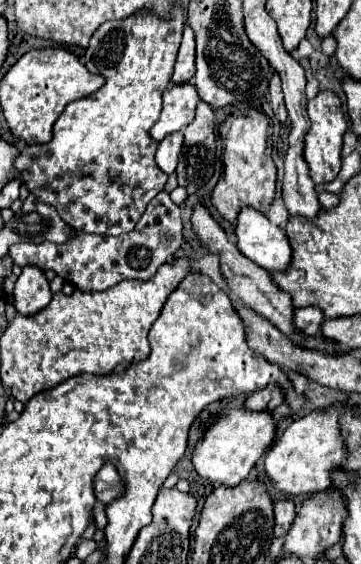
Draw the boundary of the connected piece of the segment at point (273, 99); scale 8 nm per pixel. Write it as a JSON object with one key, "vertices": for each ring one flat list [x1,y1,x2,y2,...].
{"vertices":[[276,73,272,75,272,81,270,81,270,105,274,109,274,115,280,123,284,123,288,119,286,115,286,109,284,109,284,93,280,89,280,77,276,77]]}

